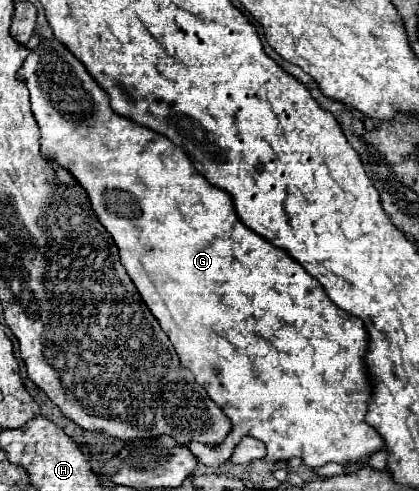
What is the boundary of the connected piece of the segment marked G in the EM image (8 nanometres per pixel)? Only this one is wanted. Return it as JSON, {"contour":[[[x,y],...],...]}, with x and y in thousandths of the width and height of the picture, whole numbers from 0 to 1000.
{"contour":[[[95,81],[95,94],[86,102],[76,102],[76,110],[62,118],[48,159],[62,163],[67,183],[72,183],[72,212],[76,212],[76,232],[91,248],[95,261],[95,293],[100,293],[100,318],[134,326],[143,338],[162,342],[177,363],[186,363],[186,371],[205,383],[215,411],[224,420],[224,432],[234,436],[239,452],[248,456],[248,464],[267,477],[282,509],[286,509],[286,530],[305,554],[305,562],[315,566],[320,582],[329,587],[339,611],[348,615],[353,631],[368,640],[368,648],[382,656],[387,672],[401,680],[406,697],[420,709],[420,721],[430,729],[430,745],[453,754],[468,770],[468,778],[492,794],[492,802],[530,831],[530,839],[544,847],[544,855],[554,859],[554,876],[539,888],[535,900],[506,908],[492,908],[477,900],[458,898],[451,904],[456,921],[477,933],[482,945],[492,949],[525,949],[535,945],[558,908],[573,900],[578,888],[606,888],[616,896],[625,896],[640,912],[630,937],[635,941],[659,943],[663,937],[692,937],[692,933],[721,933],[721,941],[740,953],[764,953],[778,949],[788,941],[807,941],[831,949],[835,957],[854,957],[864,953],[878,933],[888,925],[897,925],[902,916],[916,912],[916,892],[883,868],[874,864],[869,847],[878,839],[878,823],[888,811],[888,770],[883,758],[874,749],[874,717],[878,717],[878,676],[869,668],[869,656],[821,631],[811,631],[773,595],[773,587],[759,578],[759,570],[749,562],[740,562],[702,525],[692,525],[673,505],[649,501],[644,493],[635,493],[635,485],[625,485],[621,477],[606,477],[606,468],[587,464],[554,415],[549,395],[539,395],[535,387],[496,375],[496,367],[487,358],[477,358],[458,334],[449,314],[415,297],[401,281],[339,261],[329,253],[320,253],[315,244],[282,236],[263,212],[258,212],[258,191],[229,171],[229,163],[205,147],[205,138],[196,134],[191,122],[181,122],[158,94],[148,94],[134,81]]]}

